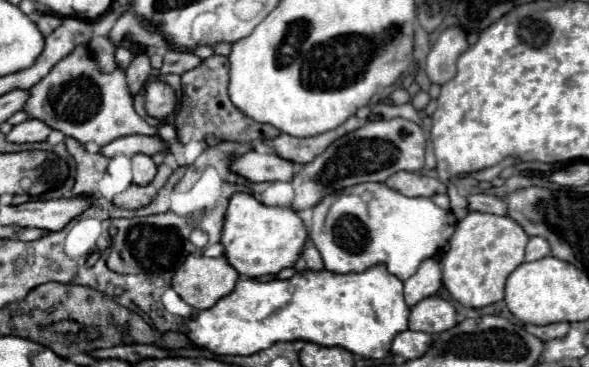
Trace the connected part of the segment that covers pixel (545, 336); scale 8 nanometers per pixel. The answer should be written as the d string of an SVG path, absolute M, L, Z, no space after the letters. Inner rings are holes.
M557 322L557 324L547 324L547 326L533 326L533 324L525 326L527 332L531 332L533 336L537 336L543 342L553 340L553 338L563 338L569 332L569 328L571 328L569 322Z

